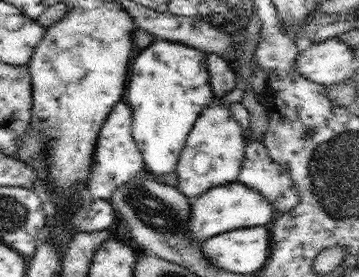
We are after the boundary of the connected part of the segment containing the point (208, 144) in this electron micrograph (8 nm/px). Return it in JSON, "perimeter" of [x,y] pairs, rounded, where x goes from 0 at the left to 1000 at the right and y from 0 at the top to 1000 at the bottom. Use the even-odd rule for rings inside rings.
{"perimeter":[[[599,347],[599,357],[565,390],[563,419],[549,426],[521,523],[499,563],[490,603],[499,690],[526,715],[552,711],[588,679],[663,653],[685,505],[688,484],[649,422],[641,383],[621,375],[616,350]]]}

